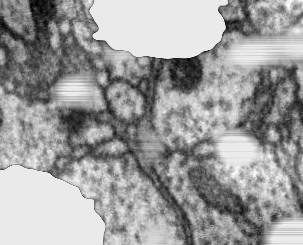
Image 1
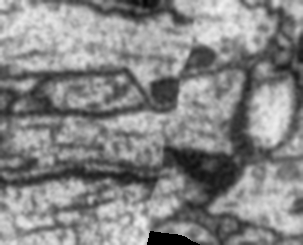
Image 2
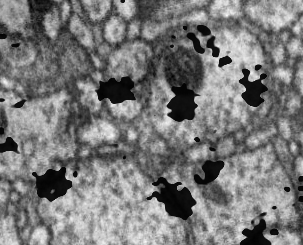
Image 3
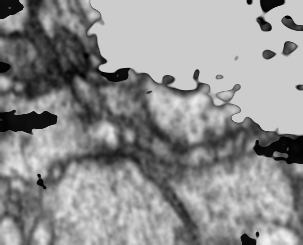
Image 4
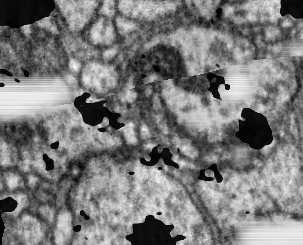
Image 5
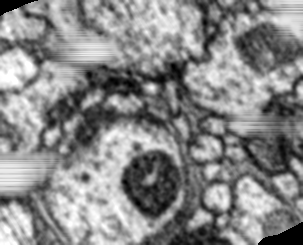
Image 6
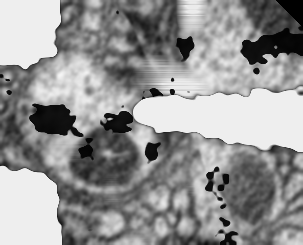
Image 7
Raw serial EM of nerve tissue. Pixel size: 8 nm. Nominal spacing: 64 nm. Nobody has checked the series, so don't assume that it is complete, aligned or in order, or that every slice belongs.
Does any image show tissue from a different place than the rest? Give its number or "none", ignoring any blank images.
2

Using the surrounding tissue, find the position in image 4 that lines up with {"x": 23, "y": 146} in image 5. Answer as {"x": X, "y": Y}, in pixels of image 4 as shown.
{"x": 4, "y": 150}

